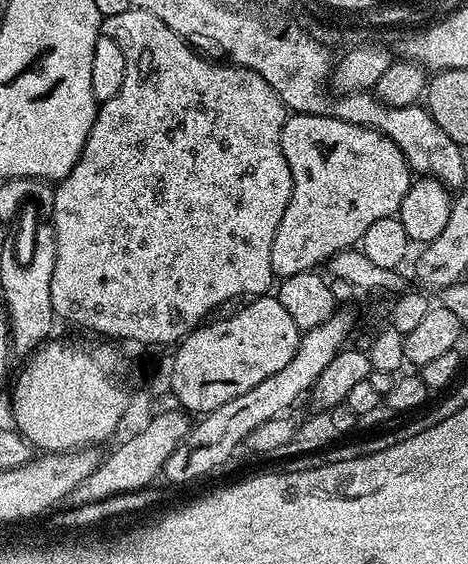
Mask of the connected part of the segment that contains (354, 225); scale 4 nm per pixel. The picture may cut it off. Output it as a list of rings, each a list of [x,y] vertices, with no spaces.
[[[314,113],[286,116],[281,132],[281,150],[287,159],[287,167],[291,167],[293,180],[287,211],[283,211],[279,231],[275,231],[275,243],[271,243],[271,267],[281,279],[316,270],[337,253],[354,248],[371,223],[392,217],[400,210],[403,195],[407,195],[411,184],[411,170],[403,151],[395,147],[386,133],[347,123],[343,119]]]

